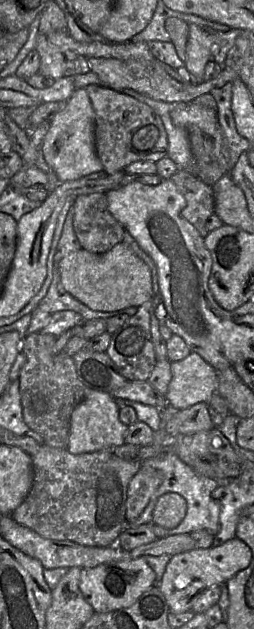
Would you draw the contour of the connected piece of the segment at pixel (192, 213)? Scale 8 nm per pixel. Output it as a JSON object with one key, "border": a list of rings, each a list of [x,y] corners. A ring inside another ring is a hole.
{"border":[[[180,168],[172,179],[186,198],[186,206],[181,212],[182,216],[205,238],[211,232],[207,221],[210,215],[217,211],[217,194],[214,183],[206,182],[195,173]]]}

